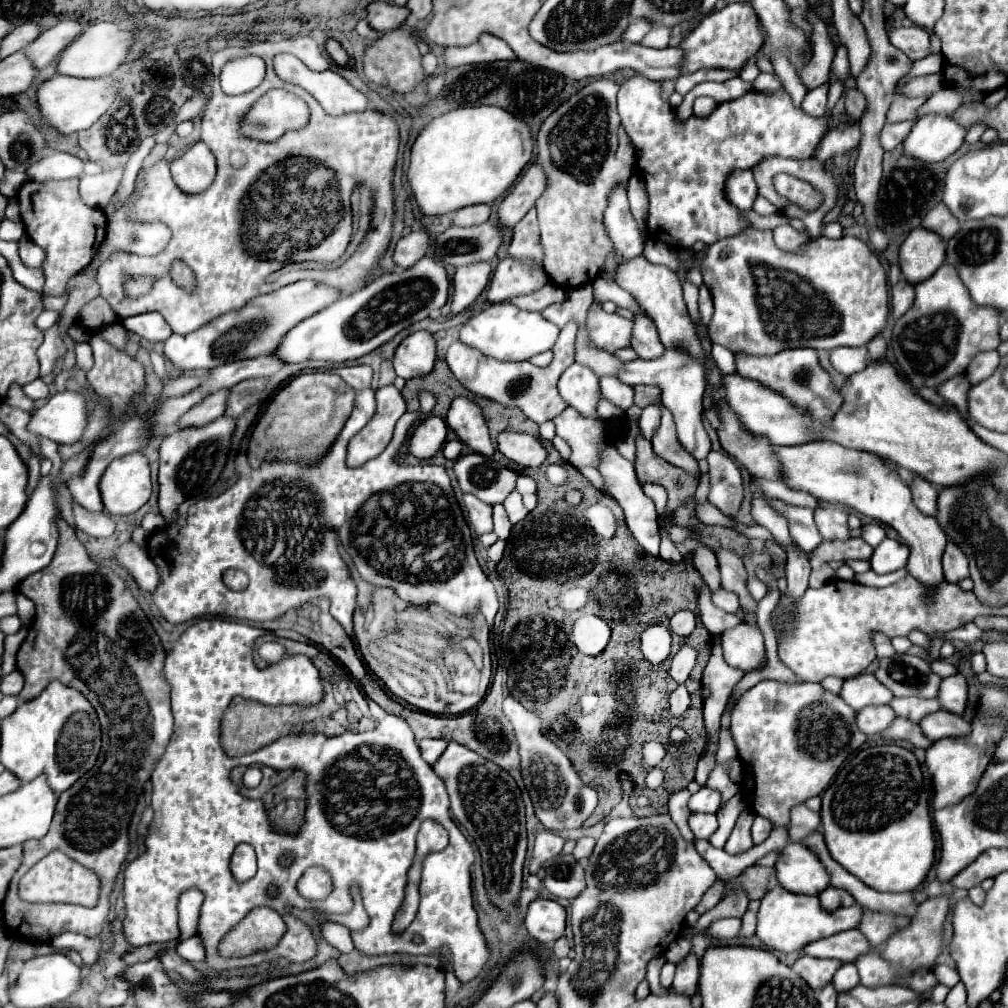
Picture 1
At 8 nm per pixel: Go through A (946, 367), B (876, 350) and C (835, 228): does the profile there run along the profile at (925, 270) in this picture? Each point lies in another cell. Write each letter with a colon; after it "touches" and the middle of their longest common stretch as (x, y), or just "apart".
A: touches (930, 275)
B: apart
C: apart

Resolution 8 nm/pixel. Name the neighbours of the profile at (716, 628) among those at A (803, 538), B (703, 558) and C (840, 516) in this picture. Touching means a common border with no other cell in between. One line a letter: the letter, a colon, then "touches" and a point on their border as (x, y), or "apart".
A: apart
B: touches (708, 585)
C: apart

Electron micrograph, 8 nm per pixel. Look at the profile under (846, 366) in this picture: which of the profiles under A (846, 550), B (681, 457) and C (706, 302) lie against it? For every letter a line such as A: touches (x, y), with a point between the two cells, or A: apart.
A: apart
B: apart
C: apart

